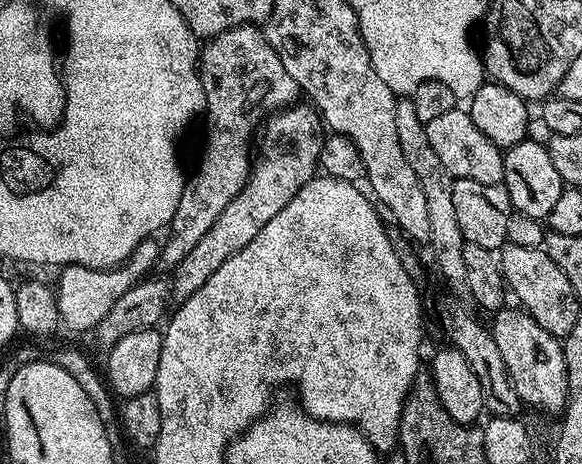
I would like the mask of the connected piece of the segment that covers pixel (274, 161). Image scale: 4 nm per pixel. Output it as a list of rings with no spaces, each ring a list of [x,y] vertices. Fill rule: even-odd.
[[[294,104],[286,109],[270,114],[259,130],[255,142],[255,157],[251,162],[249,179],[245,187],[219,212],[219,220],[211,224],[207,236],[199,239],[199,244],[179,260],[171,275],[171,294],[174,299],[189,298],[215,273],[223,263],[231,260],[235,252],[247,248],[255,236],[259,236],[263,224],[271,216],[283,212],[287,204],[318,173],[323,141],[323,123],[320,114],[312,105]],[[261,138],[261,139],[260,139]]]

